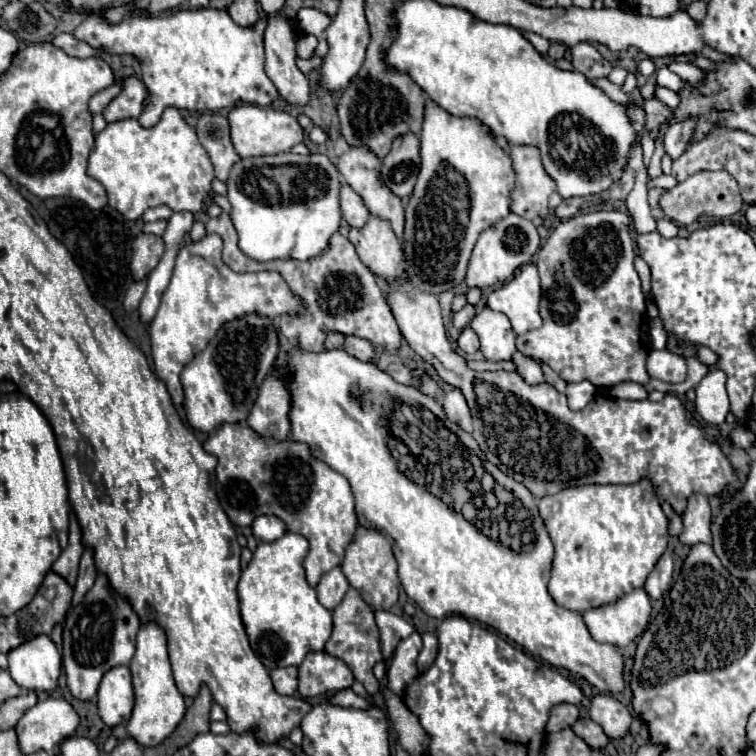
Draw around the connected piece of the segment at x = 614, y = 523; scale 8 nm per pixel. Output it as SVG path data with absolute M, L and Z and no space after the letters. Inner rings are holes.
M640 480L632 486L592 484L566 488L554 496L544 496L538 502L538 508L556 550L548 590L560 606L572 612L582 614L586 610L592 610L594 606L616 602L630 590L642 588L650 570L654 570L654 562L658 562L668 546L668 518L664 516L656 498L656 490L648 480Z

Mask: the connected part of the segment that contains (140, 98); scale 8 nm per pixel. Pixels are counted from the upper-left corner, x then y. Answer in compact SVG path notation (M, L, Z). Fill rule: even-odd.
M136 76L126 78L124 80L124 90L104 110L106 122L138 118L142 114L142 110L144 110L144 104L146 104L148 96L150 94L148 94L142 80L138 80Z

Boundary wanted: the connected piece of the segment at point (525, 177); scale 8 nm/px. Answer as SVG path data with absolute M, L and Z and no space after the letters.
M514 146L508 150L516 172L514 190L510 190L510 212L534 220L548 214L548 196L556 190L540 162L540 152L534 146Z

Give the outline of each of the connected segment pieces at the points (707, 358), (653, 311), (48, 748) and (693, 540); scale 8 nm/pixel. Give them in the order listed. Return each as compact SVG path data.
M698 346L698 348L696 348L696 358L698 358L702 364L706 364L706 366L716 364L716 354L714 354L710 348L706 348L706 346Z
M648 296L648 314L650 314L650 344L653 349L664 349L666 346L666 330L662 328L662 320L658 318L658 308Z
M40 700L18 720L14 728L18 748L22 754L34 754L38 750L52 754L64 738L74 734L78 722L78 714L66 700Z
M692 494L688 500L688 508L682 516L684 522L684 532L680 534L680 542L694 546L698 542L710 544L710 522L712 522L712 512L708 498L702 494Z

